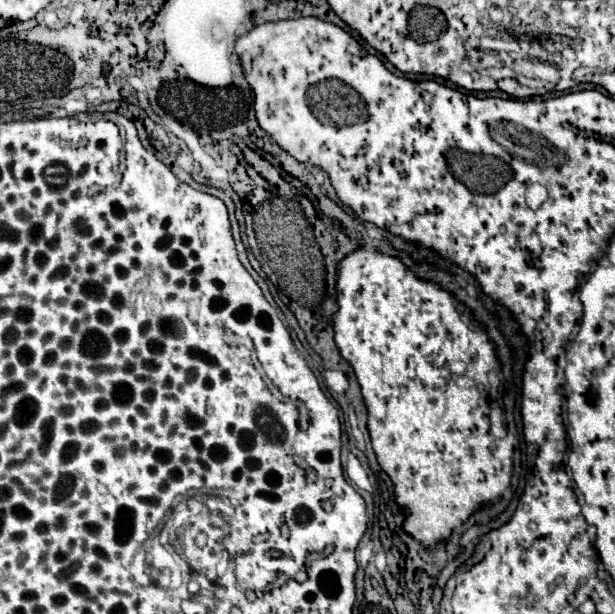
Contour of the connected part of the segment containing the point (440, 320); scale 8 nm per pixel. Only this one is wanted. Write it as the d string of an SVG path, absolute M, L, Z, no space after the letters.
M362 246L360 250L352 252L350 256L346 256L340 266L338 266L338 314L334 316L334 340L336 346L340 348L340 354L350 362L350 366L356 372L358 384L362 386L362 396L364 402L368 406L368 430L370 430L370 438L372 438L372 448L378 456L378 464L382 466L382 470L392 478L394 482L394 492L396 492L396 502L408 512L406 520L404 520L404 530L408 534L412 534L416 540L424 542L424 546L428 548L436 548L436 544L444 538L450 536L450 532L464 520L468 520L468 516L486 502L494 502L496 498L504 496L510 490L510 476L512 476L512 450L514 444L512 440L500 440L494 438L490 434L490 422L488 422L488 406L486 406L486 396L482 396L478 392L478 384L482 384L484 388L488 388L488 372L498 366L498 360L494 356L494 346L488 340L488 336L480 330L472 330L468 324L462 322L458 306L454 304L452 296L438 288L432 282L422 282L418 280L412 272L406 270L406 266L392 256L386 256L382 252L378 252L376 248L366 248Z

